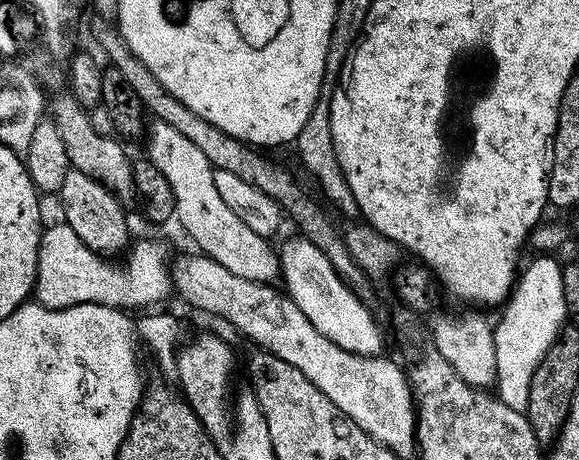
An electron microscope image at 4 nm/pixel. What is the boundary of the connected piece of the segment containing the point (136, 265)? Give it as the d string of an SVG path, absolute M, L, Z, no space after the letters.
M57 221L53 227L45 226L38 249L35 302L55 311L83 303L105 303L108 307L129 309L152 307L162 302L174 291L166 259L164 263L164 251L148 239L135 243L127 248L123 256L124 264L111 267L108 264L111 262L103 255L95 255L82 241L82 237L70 229L68 223Z

